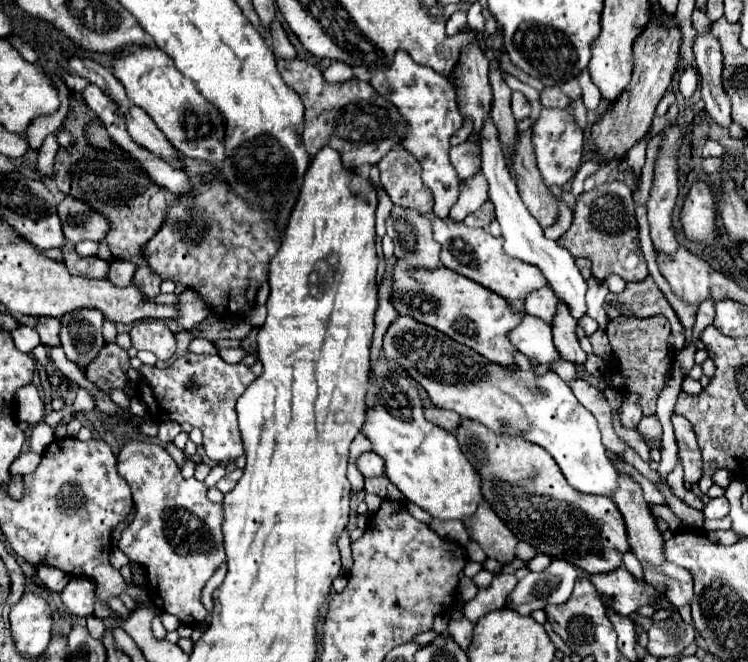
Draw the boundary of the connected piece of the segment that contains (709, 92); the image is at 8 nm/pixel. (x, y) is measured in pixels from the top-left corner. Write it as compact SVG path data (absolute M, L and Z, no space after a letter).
M696 32L694 40L694 58L700 74L700 92L702 100L706 102L706 112L710 118L728 128L732 124L730 118L730 100L722 86L722 68L724 68L724 56L720 50L720 42L712 32Z

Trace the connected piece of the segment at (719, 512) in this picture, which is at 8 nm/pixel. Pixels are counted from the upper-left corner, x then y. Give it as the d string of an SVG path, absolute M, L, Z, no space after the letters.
M720 496L720 498L708 500L708 504L706 504L706 508L704 508L704 516L706 516L708 520L716 520L716 518L728 516L728 510L730 510L730 504L728 504L726 496Z

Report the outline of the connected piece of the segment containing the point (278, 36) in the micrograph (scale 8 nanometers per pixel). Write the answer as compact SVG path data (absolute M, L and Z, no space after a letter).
M274 18L272 26L270 26L270 32L272 32L272 40L274 40L274 54L276 54L278 58L284 58L284 60L296 58L296 50L294 50L294 46L290 44L290 40L288 40L288 36L286 36L286 32L284 32L284 28L282 28L282 24L280 24L280 20Z

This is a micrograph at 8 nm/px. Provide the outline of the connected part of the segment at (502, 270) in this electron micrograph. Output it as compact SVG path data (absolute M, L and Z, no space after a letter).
M434 218L432 226L434 226L434 238L442 246L442 252L440 252L442 266L446 266L446 268L482 284L484 288L496 292L498 296L506 298L512 306L518 306L518 308L514 308L518 314L524 314L524 298L528 296L528 292L534 292L534 290L546 286L546 280L544 280L542 272L538 272L538 268L534 268L514 256L508 256L504 252L502 236L494 238L490 232L486 232L482 228L468 228L462 222L448 224L440 218Z

